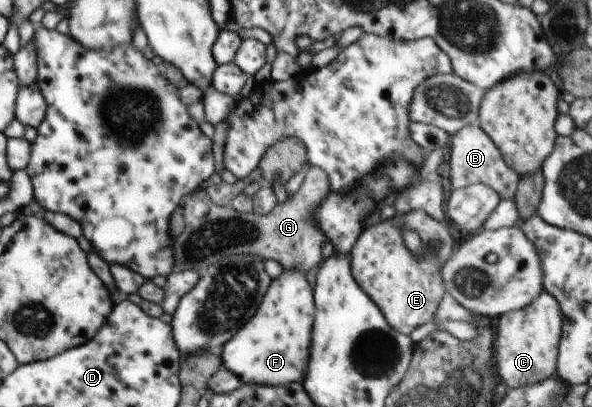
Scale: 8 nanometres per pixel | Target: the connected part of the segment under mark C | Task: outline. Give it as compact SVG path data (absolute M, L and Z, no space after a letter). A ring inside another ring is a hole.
M543 291L527 308L505 313L497 320L493 349L500 382L510 389L531 386L556 376L563 313L553 295Z

